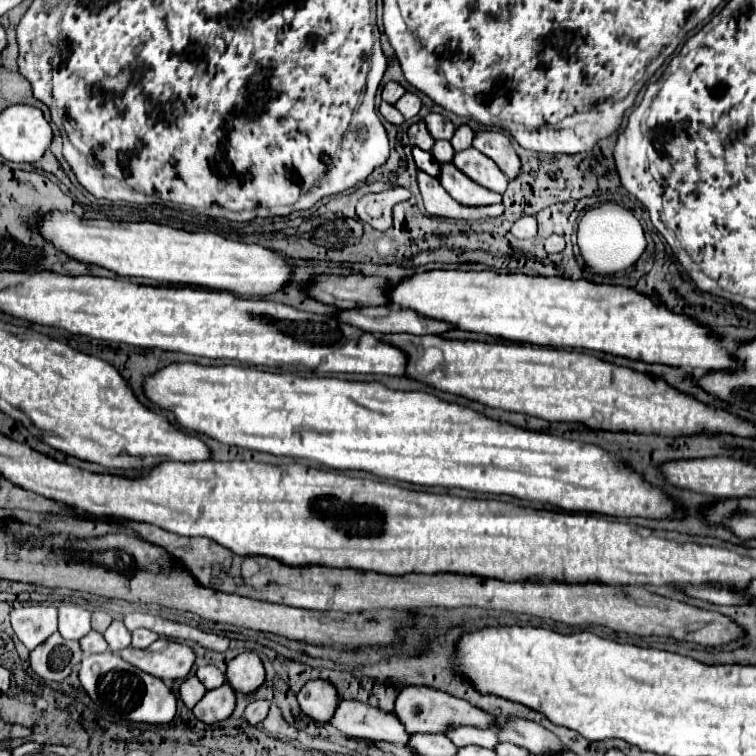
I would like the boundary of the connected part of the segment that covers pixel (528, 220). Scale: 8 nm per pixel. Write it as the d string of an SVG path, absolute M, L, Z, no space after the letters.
M523 215L519 221L513 223L511 233L517 239L531 239L537 235L537 219L533 215Z

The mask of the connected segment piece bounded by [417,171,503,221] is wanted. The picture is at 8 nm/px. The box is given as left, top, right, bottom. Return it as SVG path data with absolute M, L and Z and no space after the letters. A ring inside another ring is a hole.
M417 171L417 185L423 197L423 205L429 215L445 217L445 219L489 219L499 217L503 213L503 205L485 205L485 207L467 207L457 203L437 181L437 177L429 177L427 173Z

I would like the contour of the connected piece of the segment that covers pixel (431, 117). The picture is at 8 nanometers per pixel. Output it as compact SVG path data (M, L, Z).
M429 113L425 117L425 125L435 139L447 139L449 135L453 135L453 129L455 129L455 125L443 113Z

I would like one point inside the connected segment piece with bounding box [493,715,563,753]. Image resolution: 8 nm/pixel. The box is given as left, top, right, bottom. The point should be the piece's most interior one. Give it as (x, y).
(522, 732)

